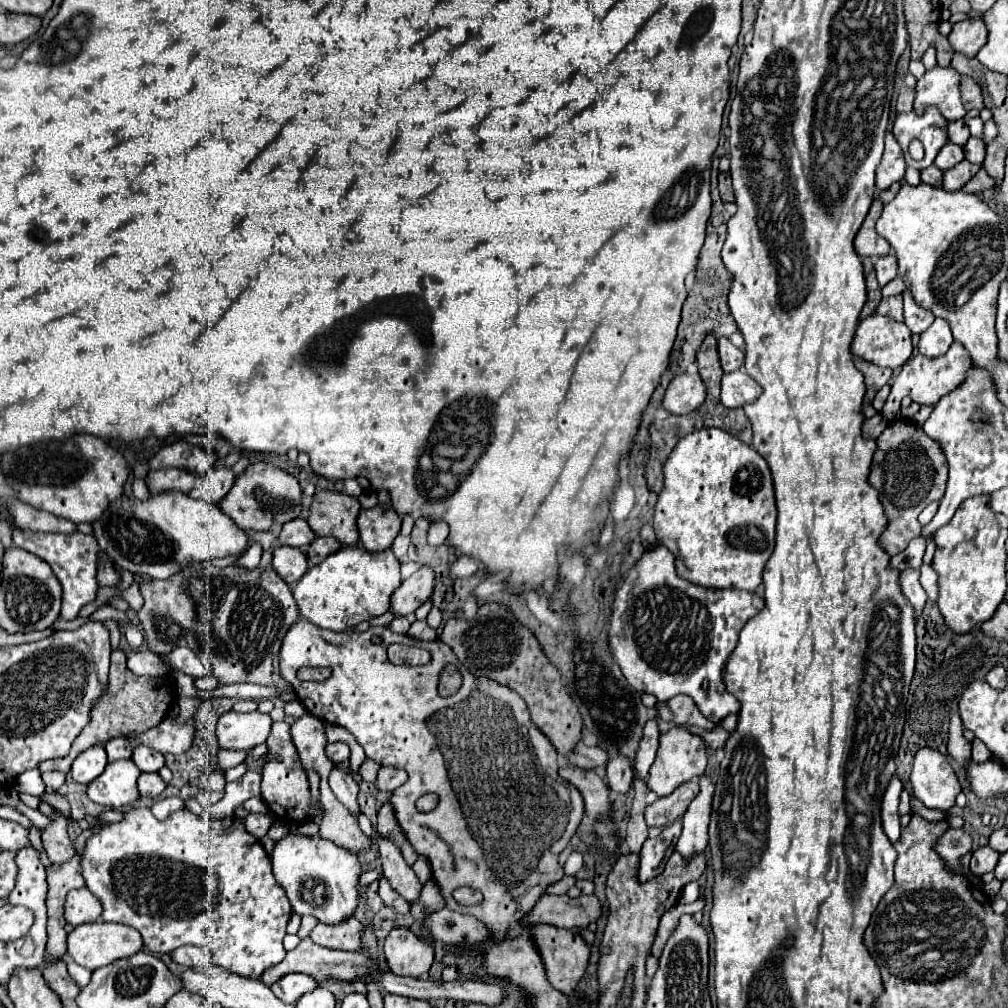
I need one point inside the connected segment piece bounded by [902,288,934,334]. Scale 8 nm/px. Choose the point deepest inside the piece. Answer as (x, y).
(917, 319)

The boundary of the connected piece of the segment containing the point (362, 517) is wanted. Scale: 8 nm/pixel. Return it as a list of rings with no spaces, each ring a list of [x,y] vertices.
[[[374,506],[368,510],[360,510],[358,530],[364,550],[382,552],[390,548],[392,540],[400,532],[400,524],[402,518],[390,506]]]

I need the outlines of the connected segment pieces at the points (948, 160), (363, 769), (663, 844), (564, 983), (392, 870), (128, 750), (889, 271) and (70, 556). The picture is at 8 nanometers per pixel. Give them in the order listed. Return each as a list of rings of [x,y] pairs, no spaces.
[[[948,142],[948,144],[944,144],[944,146],[942,146],[942,150],[938,152],[938,156],[936,156],[934,164],[936,164],[940,170],[948,170],[948,168],[956,166],[956,164],[958,164],[958,162],[962,162],[962,160],[964,160],[962,146],[956,146],[956,144]]]
[[[366,758],[364,760],[364,764],[360,766],[360,770],[358,770],[358,774],[362,776],[362,778],[366,778],[366,780],[370,780],[370,782],[374,782],[374,778],[376,778],[376,772],[378,772],[378,764],[374,762],[374,760],[370,760],[370,758]]]
[[[674,822],[660,832],[658,838],[648,838],[640,850],[640,880],[646,882],[658,876],[664,868],[668,854],[674,850],[674,844],[680,836],[682,824]]]
[[[538,924],[532,930],[532,936],[536,940],[536,946],[542,954],[544,960],[544,968],[546,968],[546,976],[550,980],[550,984],[564,992],[566,996],[574,994],[576,984],[580,982],[580,978],[584,976],[588,962],[590,962],[590,946],[584,942],[584,938],[580,934],[576,934],[574,930],[566,930],[566,928],[554,928],[552,924]]]
[[[380,838],[378,844],[380,844],[380,858],[382,858],[382,876],[390,882],[394,890],[398,890],[398,894],[404,900],[414,902],[422,888],[414,870],[404,862],[400,850],[390,840]]]
[[[114,738],[114,740],[108,740],[106,742],[106,752],[108,752],[108,762],[116,762],[116,760],[122,760],[122,758],[130,758],[132,756],[132,742],[128,742],[126,738]]]
[[[890,252],[890,254],[882,256],[882,258],[876,258],[874,268],[876,268],[876,278],[878,278],[880,286],[888,284],[896,276],[896,270],[898,270],[896,262],[898,262],[898,258],[894,256],[894,252]]]
[[[18,526],[12,528],[12,542],[14,546],[32,552],[36,556],[40,556],[42,560],[46,560],[50,564],[50,568],[56,572],[56,578],[62,584],[62,612],[60,618],[64,620],[74,620],[78,618],[80,610],[96,600],[96,592],[98,592],[98,580],[96,580],[96,570],[98,570],[98,556],[102,554],[102,550],[98,548],[98,542],[94,540],[94,536],[86,536],[82,532],[74,532],[74,534],[42,534],[42,532],[30,532],[30,530],[22,530]]]

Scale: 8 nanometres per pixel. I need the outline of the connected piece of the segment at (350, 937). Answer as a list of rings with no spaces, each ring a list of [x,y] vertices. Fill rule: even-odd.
[[[348,916],[346,920],[342,920],[342,924],[322,924],[318,922],[314,926],[314,930],[310,932],[310,938],[326,948],[334,948],[334,950],[352,950],[352,952],[360,952],[360,934],[362,934],[362,924],[354,918]]]

